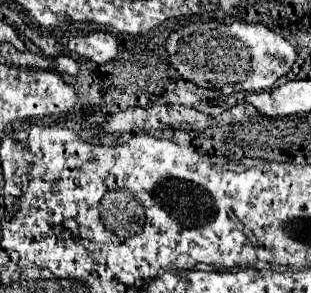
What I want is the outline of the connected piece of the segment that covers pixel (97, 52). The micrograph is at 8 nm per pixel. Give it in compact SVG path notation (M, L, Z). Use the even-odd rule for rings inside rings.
M92 32L82 38L78 38L74 52L80 54L82 58L94 60L96 64L106 64L116 58L118 54L118 42L112 34L108 32Z

